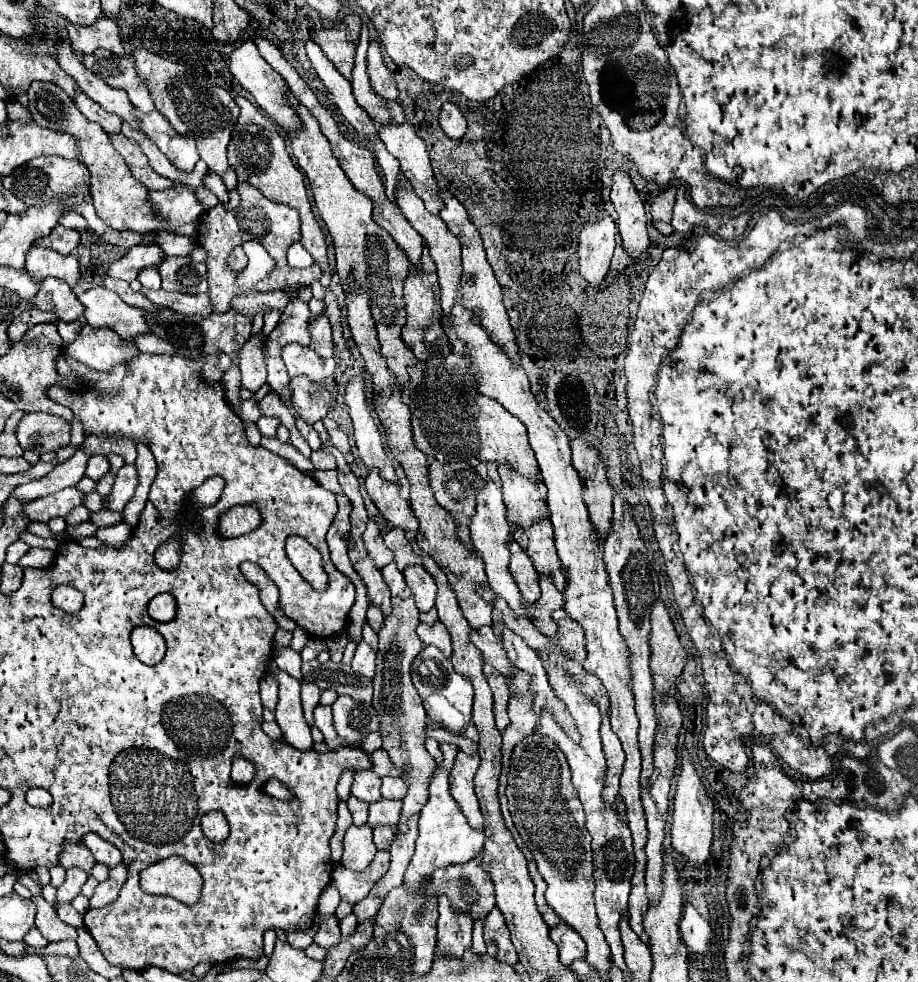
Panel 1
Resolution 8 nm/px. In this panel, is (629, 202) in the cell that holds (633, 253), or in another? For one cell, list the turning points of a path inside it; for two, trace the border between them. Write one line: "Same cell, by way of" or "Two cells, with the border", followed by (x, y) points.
Same cell, by way of (632, 252)

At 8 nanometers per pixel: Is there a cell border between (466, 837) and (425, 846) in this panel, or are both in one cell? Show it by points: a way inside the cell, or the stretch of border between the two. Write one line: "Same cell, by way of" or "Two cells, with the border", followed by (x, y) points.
Same cell, by way of (446, 834)

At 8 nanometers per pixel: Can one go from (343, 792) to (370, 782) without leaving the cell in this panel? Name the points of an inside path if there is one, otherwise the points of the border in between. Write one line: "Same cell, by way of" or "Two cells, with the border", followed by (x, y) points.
Two cells, with the border (351, 794), (352, 783), (354, 782), (354, 775), (356, 774), (356, 770)

